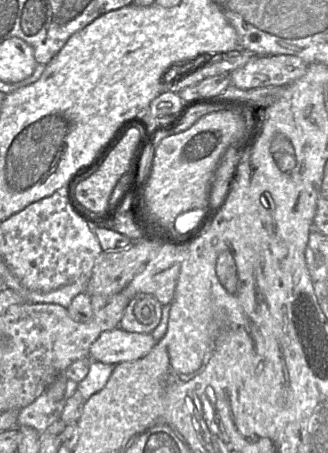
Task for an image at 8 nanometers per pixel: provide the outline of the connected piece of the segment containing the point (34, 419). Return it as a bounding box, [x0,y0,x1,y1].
[16,380,77,433]

